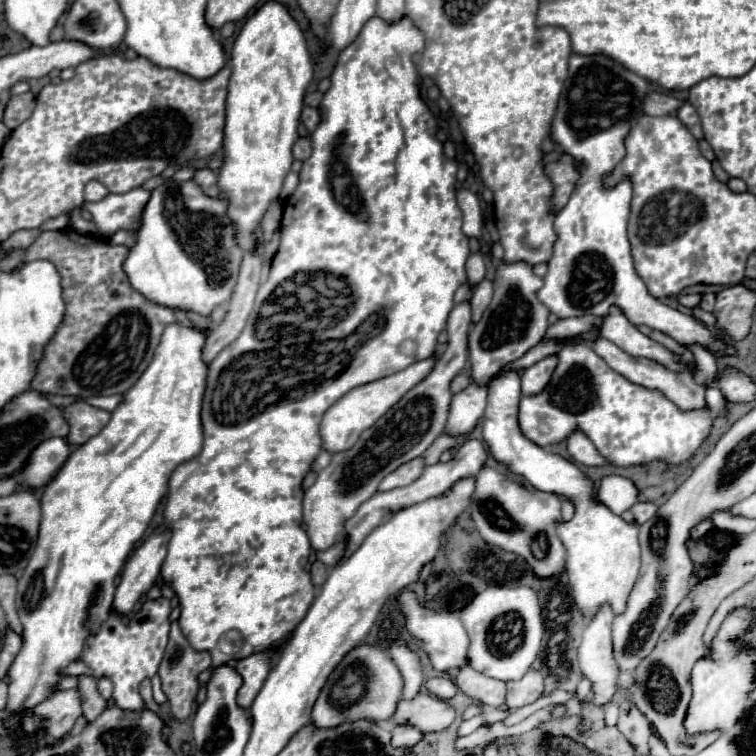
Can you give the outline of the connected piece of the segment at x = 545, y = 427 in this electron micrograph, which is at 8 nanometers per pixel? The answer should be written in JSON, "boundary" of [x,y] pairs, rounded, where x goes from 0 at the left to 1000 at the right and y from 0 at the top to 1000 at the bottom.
{"boundary":[[[751,456],[738,467],[738,485],[725,512],[704,525],[688,528],[688,567],[714,591],[746,583],[759,567],[770,567],[788,594],[817,618],[854,615],[868,607],[902,612],[918,602],[939,575],[944,557],[955,549],[958,522],[939,512],[934,517],[937,544],[902,546],[873,517],[833,507],[802,483],[780,456]]]}

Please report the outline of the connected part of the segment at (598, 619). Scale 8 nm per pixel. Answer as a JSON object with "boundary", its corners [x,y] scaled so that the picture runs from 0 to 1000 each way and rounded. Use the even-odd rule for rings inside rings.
{"boundary":[[[796,803],[788,816],[775,827],[772,840],[770,840],[770,853],[765,858],[765,880],[770,893],[783,903],[783,935],[799,935],[804,930],[810,930],[815,914],[817,914],[817,877],[812,877],[812,856],[810,856],[810,845],[807,845],[807,829],[812,821],[812,811],[807,808],[807,803]]]}

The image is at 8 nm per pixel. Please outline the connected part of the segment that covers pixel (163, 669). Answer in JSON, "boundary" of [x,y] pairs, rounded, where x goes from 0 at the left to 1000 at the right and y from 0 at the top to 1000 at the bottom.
{"boundary":[[[230,821],[228,829],[225,829],[225,845],[222,845],[222,853],[220,853],[220,861],[217,861],[217,872],[214,872],[212,882],[209,882],[209,893],[212,893],[212,901],[214,901],[214,914],[222,922],[230,951],[243,954],[251,946],[257,925],[259,925],[259,919],[265,914],[262,896],[272,885],[278,885],[278,864],[275,861],[267,861],[267,864],[257,861],[251,856],[251,851],[246,848],[246,843],[241,840],[235,824]]]}

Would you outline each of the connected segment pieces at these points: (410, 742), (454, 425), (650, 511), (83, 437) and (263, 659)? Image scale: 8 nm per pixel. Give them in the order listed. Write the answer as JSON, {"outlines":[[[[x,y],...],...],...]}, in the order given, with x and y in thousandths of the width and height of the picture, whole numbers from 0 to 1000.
{"outlines":[[[[526,959],[526,962],[519,964],[519,983],[521,983],[521,988],[548,991],[558,978],[561,978],[561,970],[553,967],[553,962]]],[[[622,507],[614,517],[603,520],[598,528],[590,573],[614,575],[627,567],[638,544],[643,541],[643,507]]],[[[841,665],[833,676],[839,679],[841,689],[849,694],[849,692],[854,692],[857,687],[862,687],[862,684],[865,684],[865,676],[870,676],[870,673],[868,673],[865,665]]],[[[103,530],[93,538],[85,541],[85,552],[93,560],[93,573],[90,573],[90,586],[95,589],[108,589],[119,578],[124,578],[143,557],[146,546],[138,541],[127,541],[111,530]]],[[[339,864],[320,874],[312,874],[310,885],[315,888],[315,893],[320,893],[323,901],[320,909],[315,911],[315,933],[320,938],[328,938],[333,933],[352,893],[360,885],[360,874],[362,874],[362,864]]]]}

